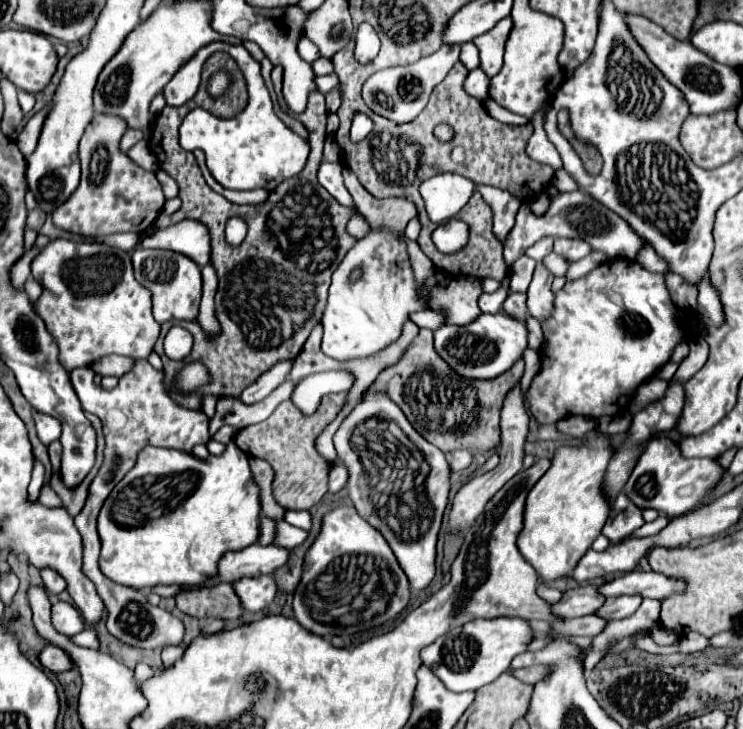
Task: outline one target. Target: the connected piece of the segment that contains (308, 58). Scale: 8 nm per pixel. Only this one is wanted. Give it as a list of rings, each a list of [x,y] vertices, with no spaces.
[[[301,38],[301,40],[299,40],[299,54],[301,54],[301,58],[303,58],[305,62],[309,62],[309,64],[313,64],[315,60],[321,58],[319,48],[317,48],[309,38]]]

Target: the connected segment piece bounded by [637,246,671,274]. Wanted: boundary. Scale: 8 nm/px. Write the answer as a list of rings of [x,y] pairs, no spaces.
[[[645,246],[639,256],[637,262],[651,272],[659,272],[659,274],[669,274],[671,270],[667,270],[667,262],[663,262],[663,258],[659,258],[659,254],[655,254],[655,250],[651,250],[651,246]]]

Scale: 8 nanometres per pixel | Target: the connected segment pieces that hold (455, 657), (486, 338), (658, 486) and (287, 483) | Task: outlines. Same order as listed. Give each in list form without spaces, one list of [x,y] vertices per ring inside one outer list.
[[[491,618],[491,620],[471,620],[455,630],[449,630],[429,646],[421,650],[421,660],[429,666],[435,676],[453,692],[479,690],[491,684],[499,674],[509,670],[511,660],[525,652],[533,640],[533,630],[527,620],[521,618]]]
[[[481,314],[475,322],[467,326],[441,326],[435,330],[435,352],[455,370],[455,374],[471,380],[491,380],[497,378],[499,374],[505,374],[525,352],[527,348],[527,328],[523,320],[515,320],[509,314]]]
[[[657,436],[645,446],[635,470],[629,476],[623,492],[639,508],[655,508],[667,516],[681,516],[699,506],[721,482],[721,464],[713,458],[683,458],[679,448],[669,438]]]
[[[347,392],[325,394],[315,414],[303,414],[301,410],[297,410],[295,404],[279,404],[277,410],[265,422],[241,428],[237,432],[237,446],[245,454],[263,458],[273,466],[275,470],[273,494],[283,508],[311,510],[329,490],[329,472],[333,466],[341,464],[341,460],[337,458],[335,462],[327,462],[315,450],[315,438],[321,434],[323,426],[335,420],[339,410],[343,408],[343,402],[347,402]]]

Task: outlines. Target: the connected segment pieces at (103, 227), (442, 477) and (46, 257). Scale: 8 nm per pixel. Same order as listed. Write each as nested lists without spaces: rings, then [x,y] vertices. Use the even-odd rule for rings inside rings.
[[[95,114],[91,124],[87,126],[81,142],[79,142],[79,158],[81,158],[81,184],[75,190],[75,194],[59,206],[59,210],[53,212],[53,224],[65,232],[79,234],[79,236],[109,236],[117,232],[145,232],[153,220],[159,216],[165,196],[161,190],[161,184],[157,182],[153,172],[147,172],[145,168],[137,166],[127,154],[119,150],[119,140],[125,134],[127,126],[121,118],[109,116],[109,114]]]
[[[365,394],[363,400],[353,408],[353,412],[343,420],[339,430],[335,432],[335,450],[337,456],[349,470],[347,494],[355,504],[357,512],[383,534],[387,544],[391,546],[399,566],[409,578],[411,590],[421,592],[427,588],[435,576],[435,544],[441,528],[441,518],[445,506],[449,502],[451,490],[451,466],[445,454],[429,444],[405,418],[399,406],[395,406],[385,394]]]
[[[51,240],[31,262],[31,274],[43,286],[43,294],[33,302],[33,310],[43,318],[47,332],[59,346],[59,364],[67,370],[87,366],[103,356],[119,354],[127,358],[147,358],[159,336],[159,324],[151,314],[151,292],[133,276],[131,254],[99,242]]]

